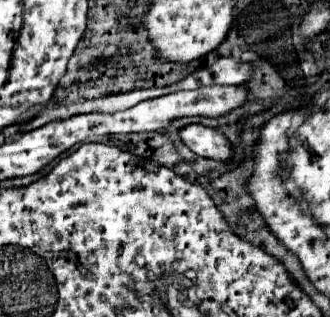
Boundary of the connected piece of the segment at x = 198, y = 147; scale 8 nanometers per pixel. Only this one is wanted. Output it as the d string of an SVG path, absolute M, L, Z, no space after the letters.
M198 123L186 125L178 131L182 143L194 151L200 157L206 159L216 159L216 161L228 161L230 159L230 143L226 141L226 137L222 137L222 133L218 133L212 127L204 127Z

